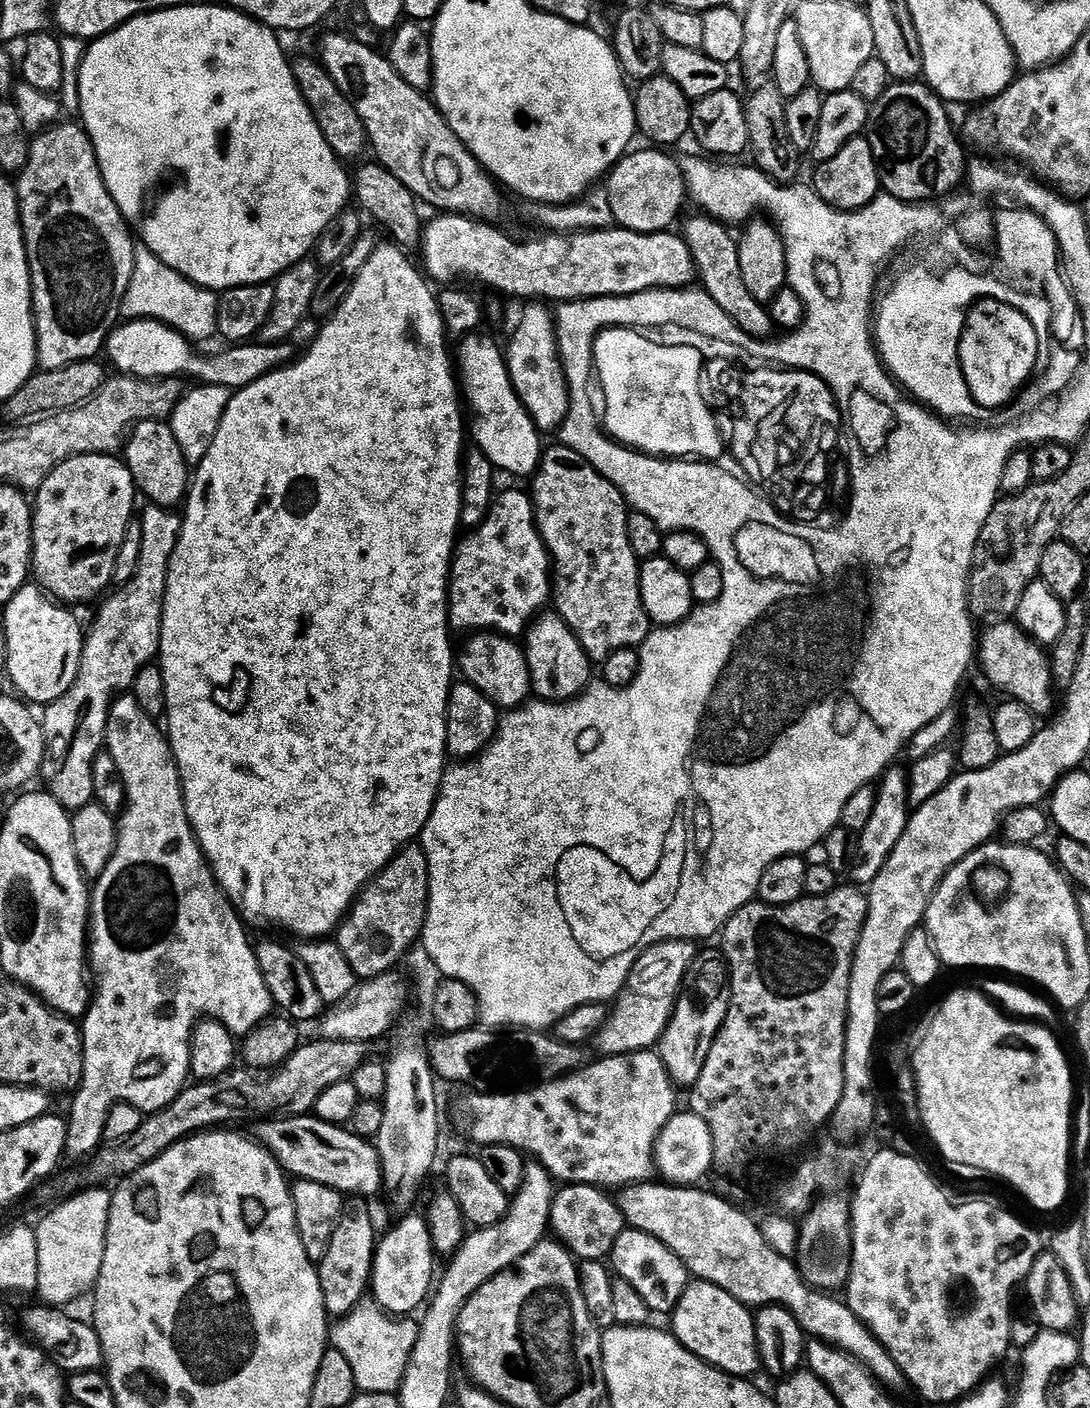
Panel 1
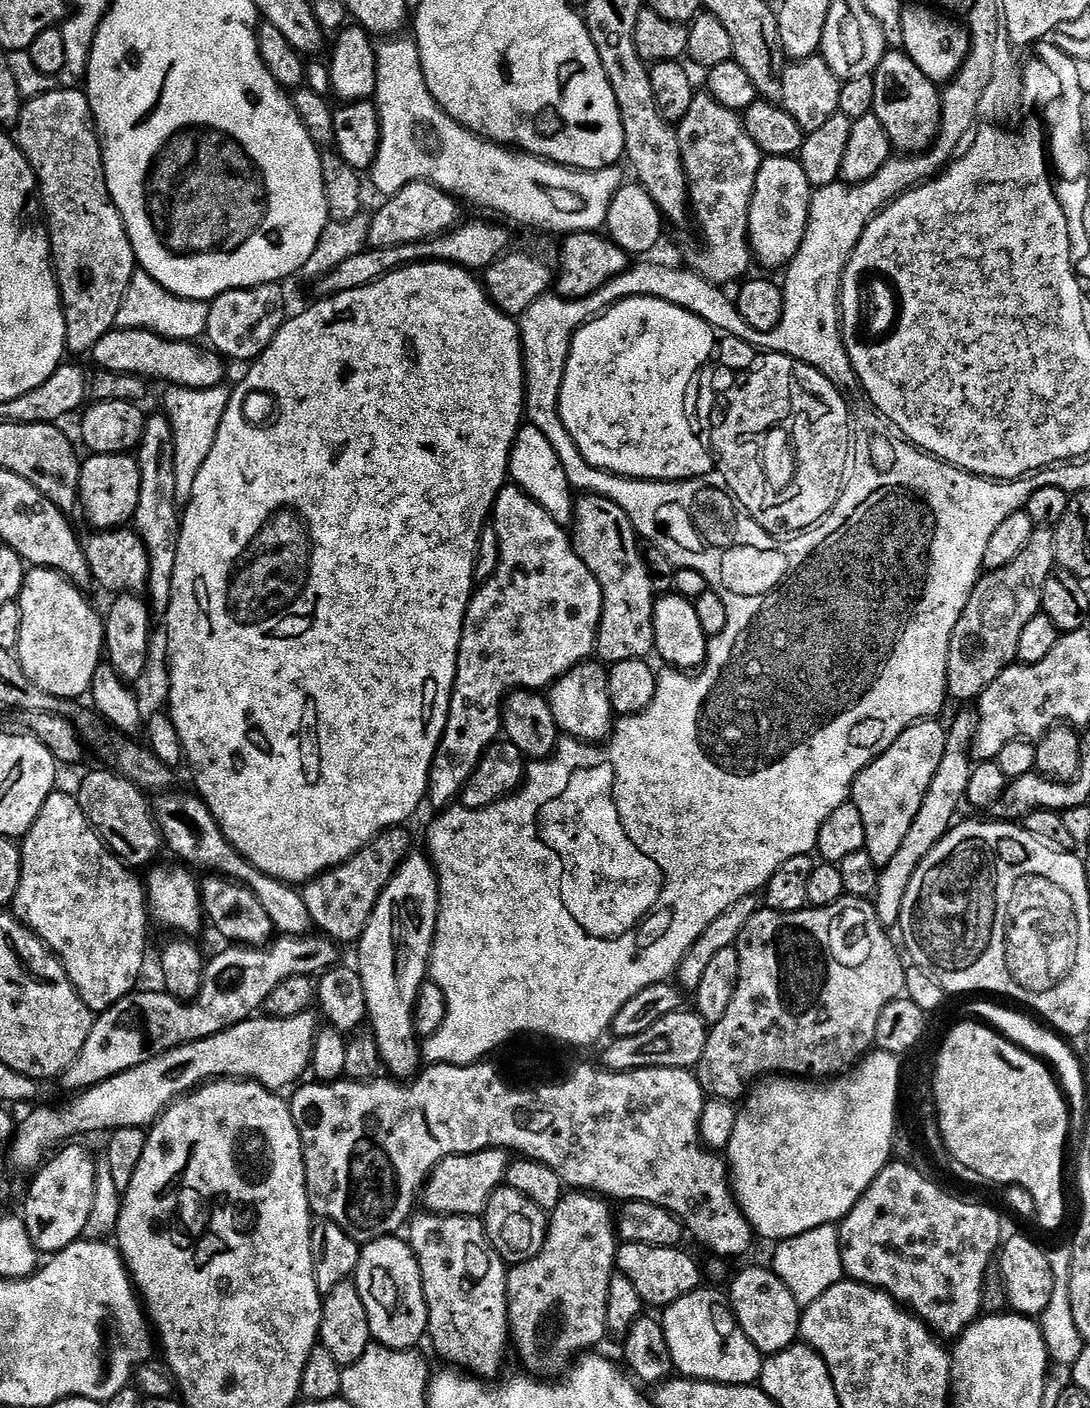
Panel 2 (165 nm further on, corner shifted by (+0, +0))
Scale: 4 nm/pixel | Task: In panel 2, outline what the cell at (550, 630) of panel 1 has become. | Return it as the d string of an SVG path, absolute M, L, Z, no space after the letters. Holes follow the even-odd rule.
M589 658L583 664L574 666L552 685L547 698L565 737L582 740L585 744L599 744L611 737L614 713L608 689L608 668L603 663Z

